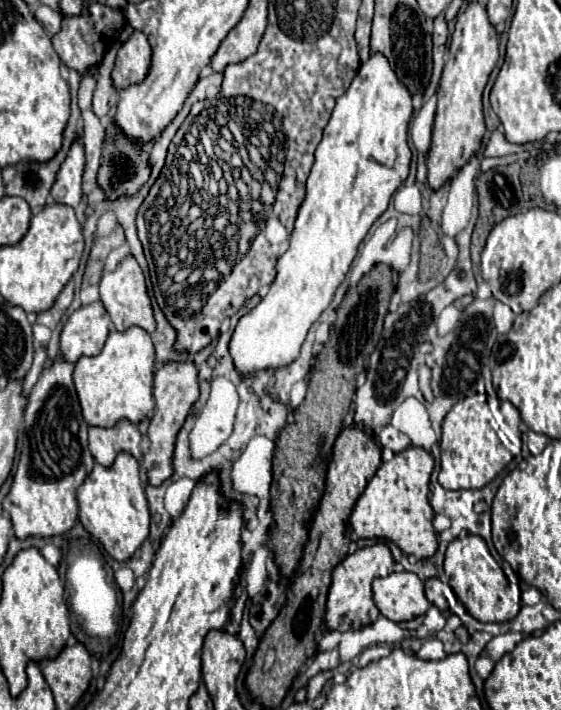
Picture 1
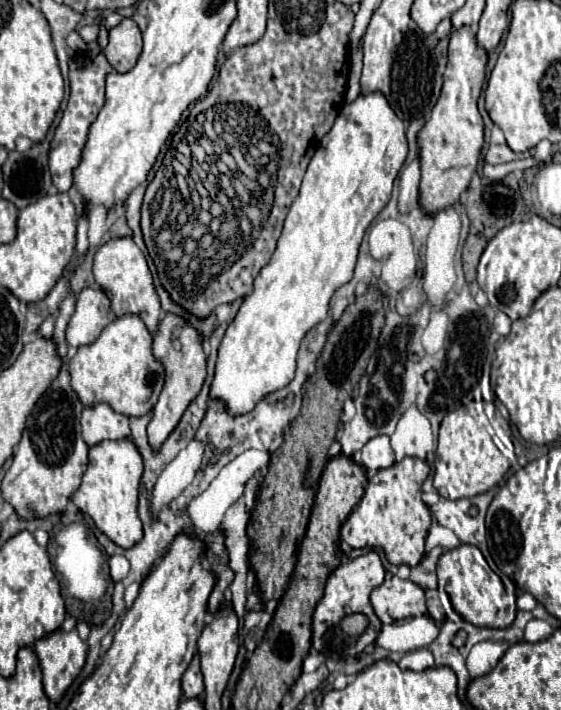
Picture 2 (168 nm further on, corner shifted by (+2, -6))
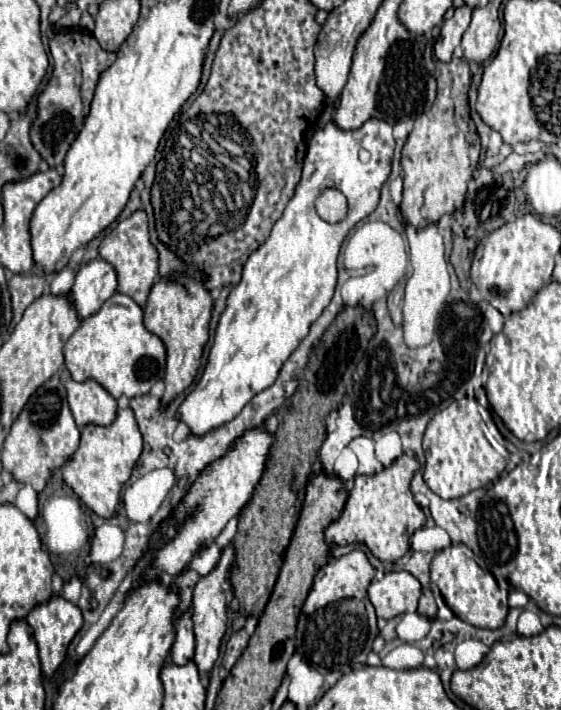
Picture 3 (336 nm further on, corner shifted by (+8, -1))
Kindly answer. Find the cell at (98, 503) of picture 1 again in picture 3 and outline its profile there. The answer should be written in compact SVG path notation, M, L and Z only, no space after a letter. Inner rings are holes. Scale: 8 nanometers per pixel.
M120 408L118 410L118 416L116 420L102 428L102 426L86 426L82 430L82 438L80 438L80 446L78 450L72 454L72 460L62 468L62 476L64 476L64 482L74 490L74 494L92 510L96 512L98 516L102 518L114 518L116 516L116 508L120 504L120 490L122 486L128 482L132 470L134 470L134 464L138 460L138 456L142 454L142 448L144 448L144 442L142 442L142 434L138 430L138 424L134 420L134 414L130 408Z

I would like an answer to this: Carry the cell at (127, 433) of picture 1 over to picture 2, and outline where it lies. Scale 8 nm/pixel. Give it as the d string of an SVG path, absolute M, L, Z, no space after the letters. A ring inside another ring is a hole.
M98 403L82 411L82 439L92 447L104 439L124 439L130 435L128 417L112 411L110 405Z

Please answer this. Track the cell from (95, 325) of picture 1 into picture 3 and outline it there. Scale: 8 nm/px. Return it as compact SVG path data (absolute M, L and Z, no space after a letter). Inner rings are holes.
M92 260L80 268L70 290L70 304L78 318L84 320L96 314L102 304L116 292L116 272L104 260Z

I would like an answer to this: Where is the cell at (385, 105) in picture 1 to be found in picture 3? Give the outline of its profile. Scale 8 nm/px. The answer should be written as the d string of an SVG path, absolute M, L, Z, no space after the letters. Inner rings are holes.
M368 120L356 130L342 130L336 122L328 122L322 128L316 128L306 150L304 168L302 168L302 180L298 182L292 200L286 204L284 214L276 220L272 226L272 234L268 240L248 258L244 264L244 274L240 284L230 292L226 310L222 312L218 320L218 328L214 334L214 344L208 356L208 364L202 372L200 382L196 388L186 396L186 400L178 408L180 420L184 420L190 426L190 432L204 434L212 428L218 428L220 424L232 420L240 414L240 410L262 390L270 388L278 374L282 364L288 360L288 356L296 350L300 340L308 334L308 328L318 316L324 312L324 308L330 304L334 286L336 286L336 260L342 242L346 240L348 232L358 224L362 218L366 218L374 208L378 206L380 188L386 182L390 168L392 168L392 156L394 156L394 136L392 126L384 120ZM326 188L340 190L348 200L348 214L344 220L336 224L328 224L322 220L316 212L316 198Z

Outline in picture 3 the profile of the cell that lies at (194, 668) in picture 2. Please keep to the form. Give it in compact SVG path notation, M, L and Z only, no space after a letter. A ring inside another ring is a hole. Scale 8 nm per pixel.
M184 614L180 618L180 622L176 624L176 640L170 652L170 660L178 666L184 666L192 660L196 652L196 644L194 644L194 632L192 632L192 620L188 614Z

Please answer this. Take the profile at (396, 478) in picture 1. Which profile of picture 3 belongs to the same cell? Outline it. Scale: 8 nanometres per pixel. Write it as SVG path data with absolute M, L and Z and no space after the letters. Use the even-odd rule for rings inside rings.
M402 454L380 474L356 476L354 488L350 490L344 512L326 530L326 542L338 544L338 546L362 542L382 562L400 560L410 550L412 534L426 522L426 516L422 508L414 502L414 496L410 490L410 480L418 468L420 464L416 462L416 458Z

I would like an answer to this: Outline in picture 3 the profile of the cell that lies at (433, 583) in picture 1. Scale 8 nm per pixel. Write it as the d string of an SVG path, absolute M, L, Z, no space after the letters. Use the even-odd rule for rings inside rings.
M424 588L424 590L422 590L418 612L420 612L420 614L424 614L424 616L430 616L430 618L434 618L434 616L436 616L436 602L434 602L434 596L432 596L430 588Z

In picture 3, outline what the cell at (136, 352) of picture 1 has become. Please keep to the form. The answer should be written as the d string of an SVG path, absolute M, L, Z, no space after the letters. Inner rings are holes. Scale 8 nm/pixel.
M114 294L104 302L100 312L86 318L64 346L66 368L76 382L96 380L116 400L120 396L144 396L164 378L166 350L158 336L142 324L142 308L124 294Z

